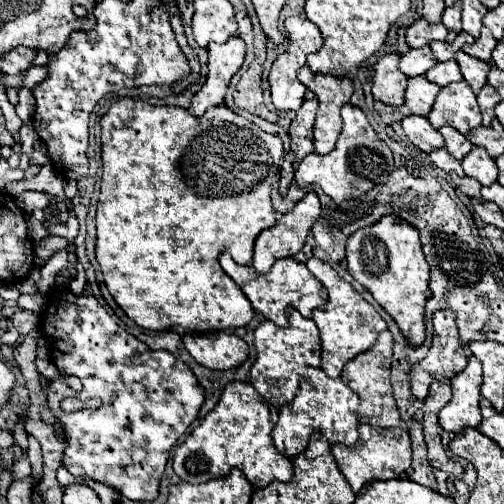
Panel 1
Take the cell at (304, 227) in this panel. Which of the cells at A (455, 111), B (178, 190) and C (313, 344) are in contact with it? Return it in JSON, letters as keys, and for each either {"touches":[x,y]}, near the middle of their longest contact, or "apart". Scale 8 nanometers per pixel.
{"A":"apart","B":{"touches":[259,234]},"C":"apart"}

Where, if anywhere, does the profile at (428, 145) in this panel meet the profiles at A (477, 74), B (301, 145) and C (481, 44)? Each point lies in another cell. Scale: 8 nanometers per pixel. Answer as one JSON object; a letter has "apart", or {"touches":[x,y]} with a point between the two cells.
{"A":"apart","B":"apart","C":"apart"}

